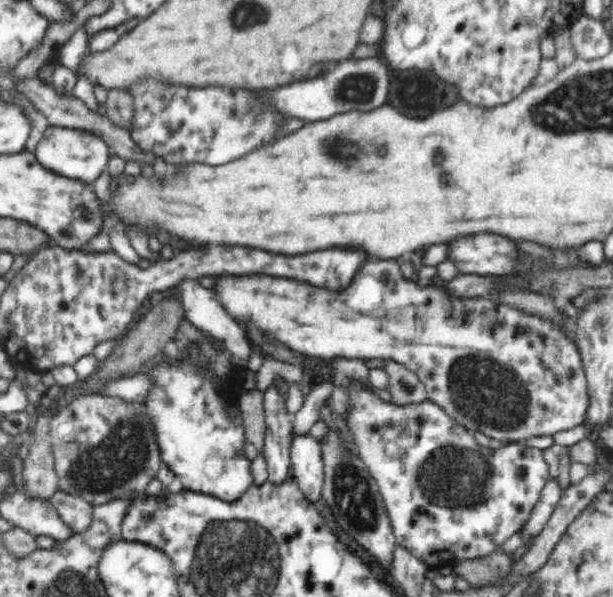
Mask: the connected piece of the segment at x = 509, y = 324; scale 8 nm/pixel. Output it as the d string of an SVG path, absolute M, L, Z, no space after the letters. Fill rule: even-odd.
M371 258L368 262L359 267L359 271L354 275L350 285L341 292L333 292L321 287L314 287L301 280L292 280L284 277L256 274L247 276L221 274L214 276L215 287L212 288L215 300L229 312L229 315L240 325L251 323L271 339L279 341L293 352L299 352L304 356L319 358L345 357L346 359L379 359L401 363L411 372L415 373L421 383L424 383L427 397L436 403L443 411L448 412L458 425L462 425L469 431L479 431L492 437L505 441L505 443L517 442L519 439L529 439L530 437L547 437L567 431L585 423L585 413L588 413L588 405L591 402L588 396L588 380L586 379L582 358L577 346L568 337L567 331L557 327L551 320L544 319L543 316L532 315L532 312L520 311L511 308L509 305L497 304L497 301L489 297L468 298L451 297L443 289L437 287L425 287L419 289L415 282L404 278L397 260L380 260Z

